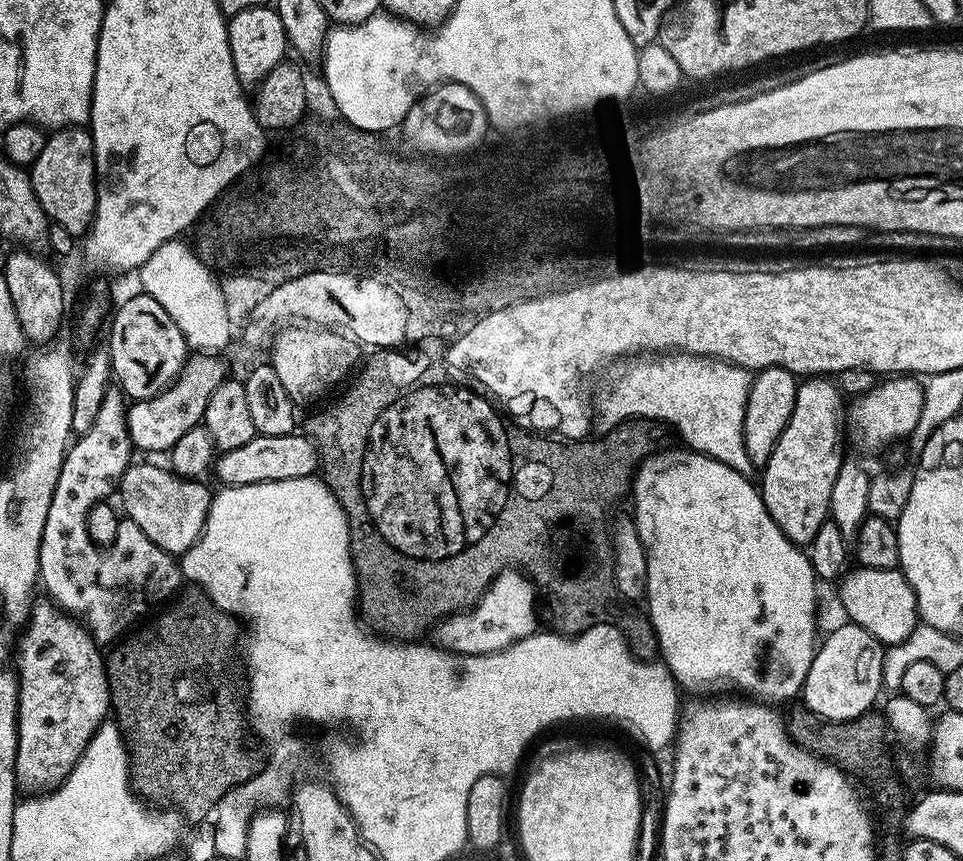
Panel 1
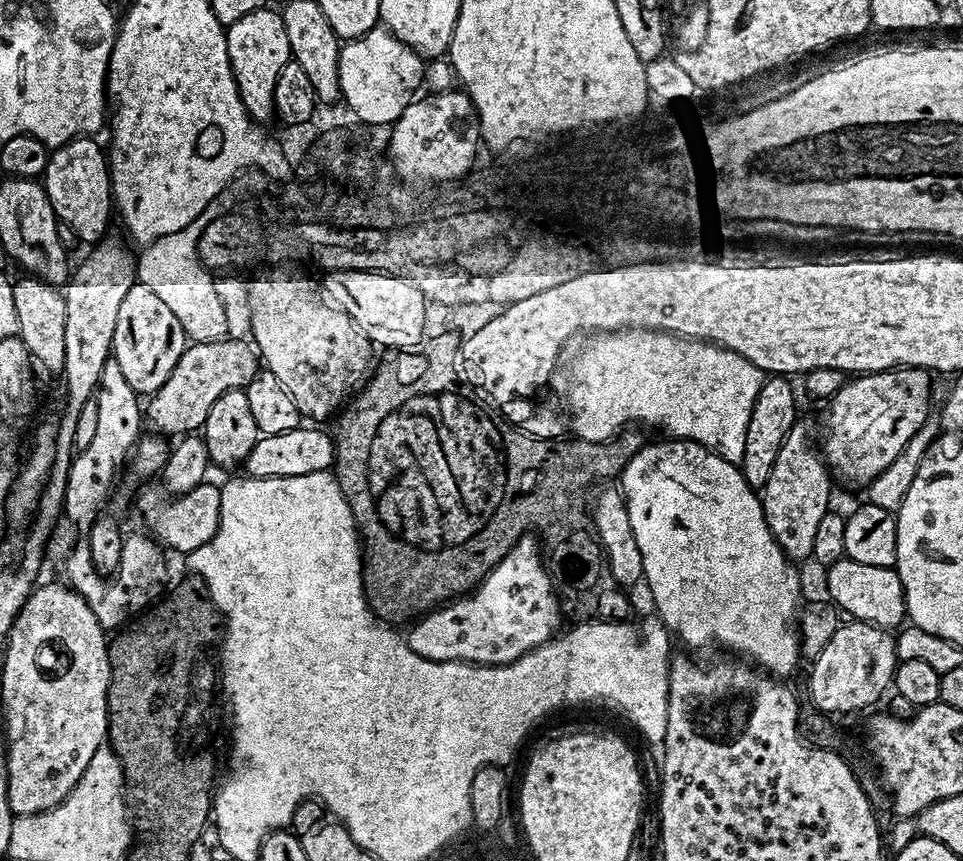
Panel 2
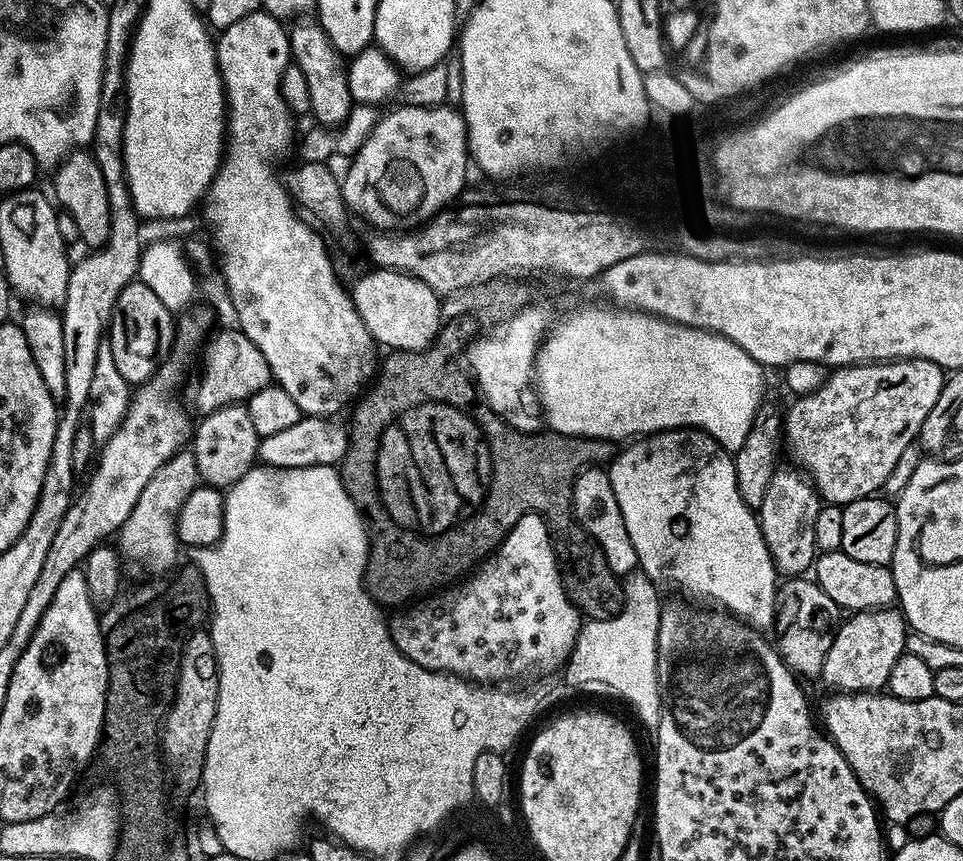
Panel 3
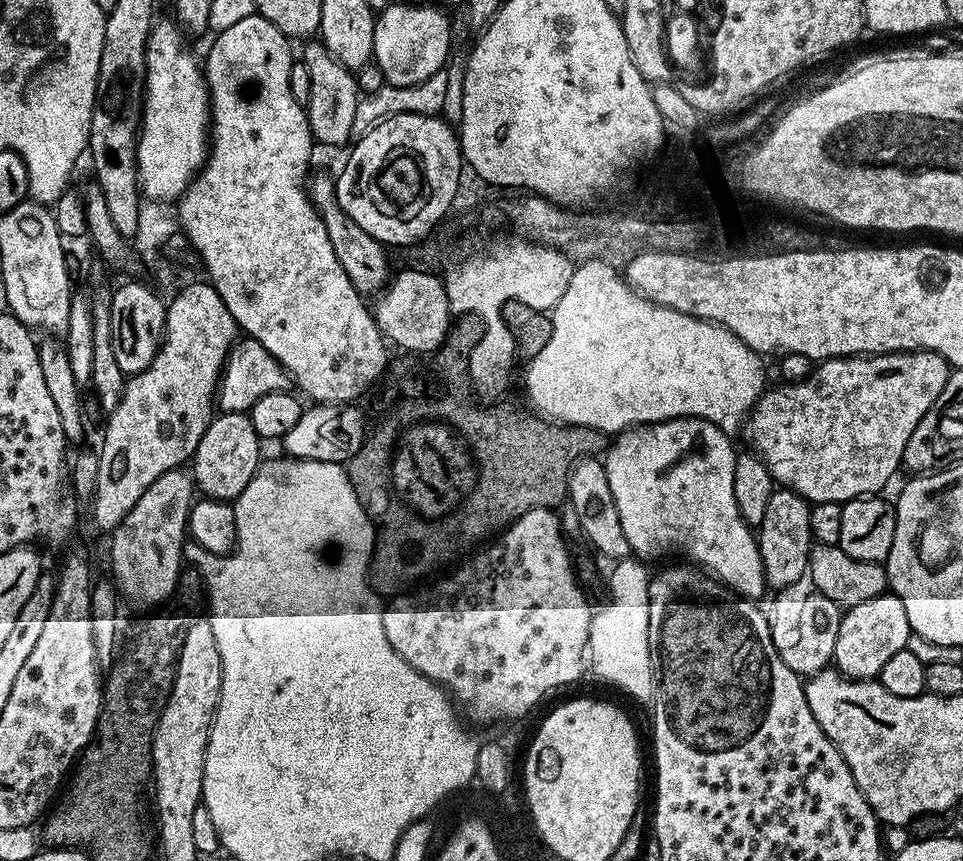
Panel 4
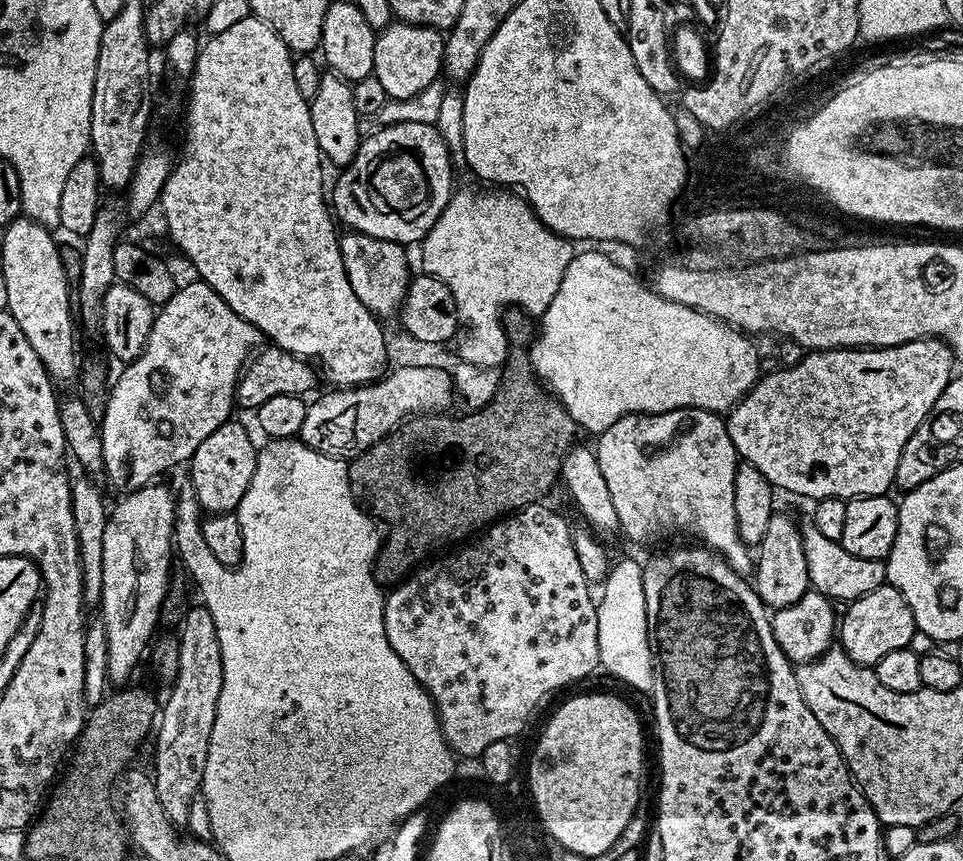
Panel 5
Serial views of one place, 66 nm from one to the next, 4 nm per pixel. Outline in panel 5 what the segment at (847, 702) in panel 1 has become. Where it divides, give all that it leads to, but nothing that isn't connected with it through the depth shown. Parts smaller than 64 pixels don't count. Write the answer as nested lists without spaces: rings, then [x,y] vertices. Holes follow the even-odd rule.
[[[887,582],[880,584],[878,590],[862,594],[862,598],[851,601],[838,620],[838,644],[856,664],[875,666],[885,654],[909,647],[912,635],[918,631],[914,614],[902,598],[902,594]]]

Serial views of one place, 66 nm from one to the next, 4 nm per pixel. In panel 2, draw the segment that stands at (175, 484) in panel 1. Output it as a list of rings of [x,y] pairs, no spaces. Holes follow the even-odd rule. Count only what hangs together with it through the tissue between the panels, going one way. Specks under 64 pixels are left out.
[[[205,482],[194,486],[194,490],[177,495],[169,504],[156,508],[156,492],[148,488],[136,500],[136,508],[140,516],[148,520],[152,527],[151,535],[161,545],[173,548],[176,552],[187,554],[198,550],[198,546],[206,546],[214,538],[220,525],[220,490],[221,485]]]

